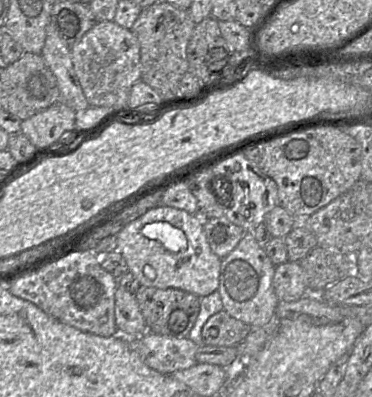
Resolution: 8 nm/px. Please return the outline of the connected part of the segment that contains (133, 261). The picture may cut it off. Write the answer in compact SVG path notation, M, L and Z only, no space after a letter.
M161 205L130 222L116 234L116 238L117 251L124 257L128 271L141 286L180 289L200 298L218 290L221 259L211 250L203 230L203 220L198 215Z

